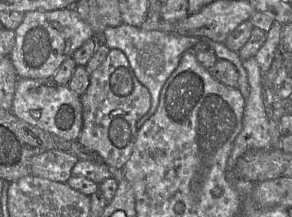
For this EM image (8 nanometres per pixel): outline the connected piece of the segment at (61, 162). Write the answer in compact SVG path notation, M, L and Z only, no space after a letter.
M50 149L35 155L31 160L31 175L51 181L67 183L72 168L79 159L66 151Z

